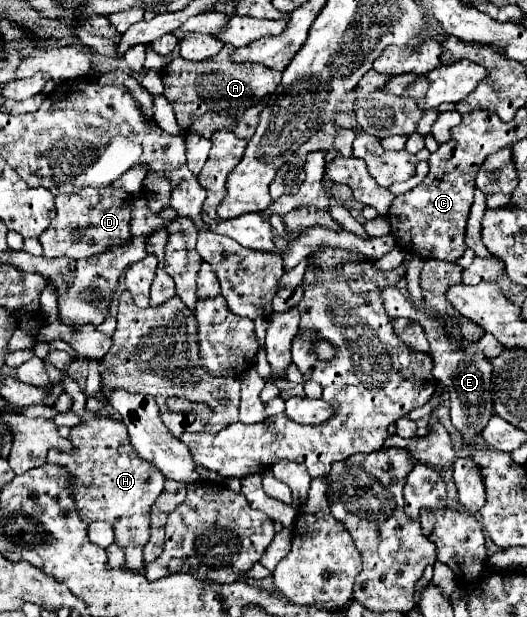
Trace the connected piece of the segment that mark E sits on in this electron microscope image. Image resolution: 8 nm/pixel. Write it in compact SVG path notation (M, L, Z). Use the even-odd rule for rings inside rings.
M386 286L380 290L382 294L382 302L384 302L384 310L386 314L390 316L406 316L406 318L412 318L416 322L420 322L426 330L426 338L430 342L430 356L434 360L434 368L432 368L432 374L434 378L438 380L440 386L448 388L446 392L450 394L450 416L452 416L452 424L458 428L458 432L462 434L464 442L468 444L474 444L474 438L476 434L482 432L482 428L486 426L486 422L490 420L492 416L492 398L490 398L490 374L492 374L492 366L488 362L488 358L484 354L468 354L464 352L464 348L450 340L442 328L442 324L428 316L424 308L418 308L414 306L412 300L408 300L398 288L394 286Z

